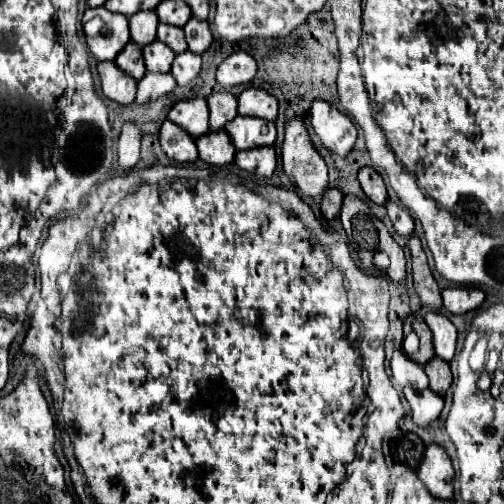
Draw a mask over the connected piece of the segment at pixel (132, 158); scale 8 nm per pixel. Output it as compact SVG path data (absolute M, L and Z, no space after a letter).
M124 122L118 138L118 164L120 168L132 168L140 160L142 132L134 122Z

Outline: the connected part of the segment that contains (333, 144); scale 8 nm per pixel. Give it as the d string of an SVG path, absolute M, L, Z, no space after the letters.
M314 100L310 108L310 122L328 152L346 156L352 150L356 142L356 126L336 106L324 100Z

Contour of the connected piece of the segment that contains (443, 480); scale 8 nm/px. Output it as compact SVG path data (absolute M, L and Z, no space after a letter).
M430 444L424 452L424 458L418 466L418 478L426 484L426 488L442 500L452 498L452 478L454 468L448 452L440 444Z

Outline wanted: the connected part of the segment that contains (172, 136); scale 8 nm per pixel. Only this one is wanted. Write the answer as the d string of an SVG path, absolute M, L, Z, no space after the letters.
M166 120L160 128L160 144L166 156L176 162L194 162L198 158L194 142L196 140L192 140L192 136L184 132L184 128L180 128L178 124L170 124L170 120Z

